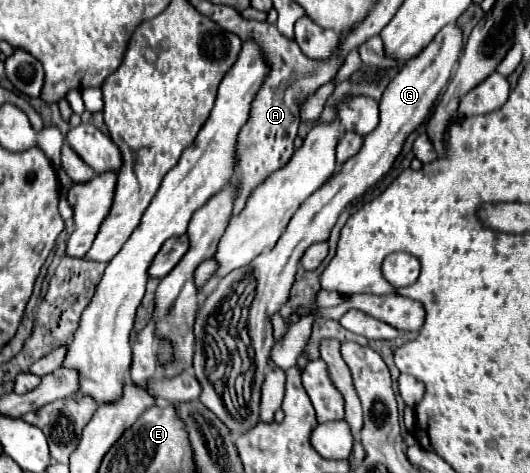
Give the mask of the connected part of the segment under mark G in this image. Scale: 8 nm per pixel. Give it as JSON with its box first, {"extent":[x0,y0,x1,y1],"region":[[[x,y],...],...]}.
{"extent":[194,22,462,438],"region":[[[452,22],[448,24],[444,30],[440,30],[440,34],[436,34],[436,42],[428,44],[428,50],[424,50],[424,54],[418,54],[416,58],[412,58],[412,62],[406,62],[392,78],[392,82],[388,84],[388,88],[382,94],[380,100],[380,124],[376,126],[376,130],[372,130],[366,138],[364,144],[360,148],[360,152],[356,156],[352,156],[348,162],[342,164],[340,172],[330,178],[320,190],[316,190],[316,194],[312,194],[312,198],[308,198],[308,202],[304,202],[304,206],[300,206],[300,210],[294,214],[292,222],[288,224],[288,230],[282,234],[280,242],[270,250],[260,254],[260,258],[256,258],[252,262],[252,274],[256,278],[256,296],[252,300],[250,306],[250,320],[248,320],[248,328],[250,328],[250,338],[254,338],[254,364],[256,364],[256,376],[254,376],[254,384],[252,384],[252,402],[248,404],[248,414],[244,418],[236,418],[230,414],[230,410],[226,408],[222,396],[214,390],[212,382],[208,380],[206,372],[204,372],[204,360],[206,360],[206,352],[204,352],[204,334],[206,334],[206,324],[208,318],[214,314],[214,304],[216,298],[210,296],[206,300],[206,304],[202,306],[198,318],[196,318],[196,326],[194,326],[194,334],[196,334],[196,352],[194,352],[194,374],[196,378],[200,378],[202,384],[202,394],[200,400],[216,414],[220,416],[220,420],[230,426],[234,438],[238,438],[244,430],[250,430],[256,422],[258,422],[258,404],[260,404],[260,386],[264,380],[264,374],[268,370],[268,356],[272,350],[272,326],[270,326],[270,314],[278,312],[282,308],[282,304],[288,300],[288,292],[290,286],[294,282],[294,274],[296,274],[296,266],[298,260],[302,258],[302,254],[306,252],[308,246],[312,246],[314,242],[326,240],[330,236],[332,226],[336,224],[340,212],[358,196],[362,196],[372,184],[376,184],[394,164],[396,156],[402,150],[404,140],[426,120],[426,116],[430,114],[430,108],[434,104],[434,100],[438,98],[440,90],[446,86],[446,82],[450,80],[452,68],[458,62],[460,56],[460,48],[462,48],[462,34],[458,30],[458,26]]]}

